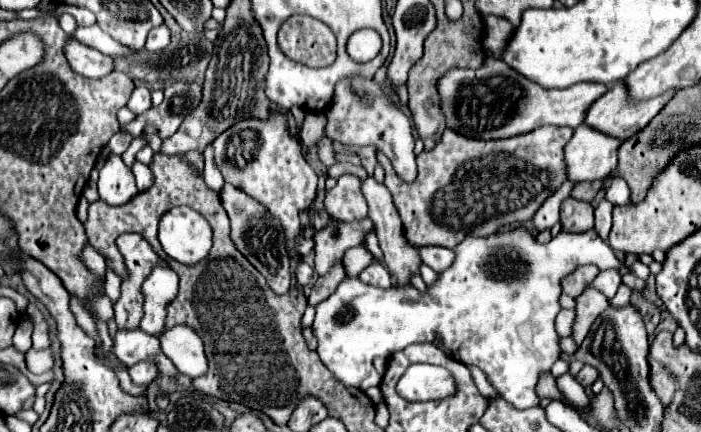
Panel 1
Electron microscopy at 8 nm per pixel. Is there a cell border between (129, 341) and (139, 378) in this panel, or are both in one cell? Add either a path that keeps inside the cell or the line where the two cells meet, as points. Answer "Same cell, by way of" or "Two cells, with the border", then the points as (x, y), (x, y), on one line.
Two cells, with the border (129, 367), (132, 367), (134, 364), (137, 364), (141, 361), (152, 361), (156, 363), (156, 366), (158, 366), (158, 368), (160, 369), (160, 373)

